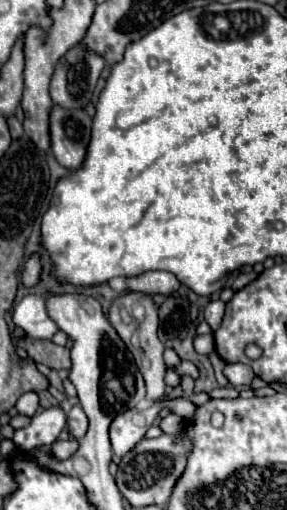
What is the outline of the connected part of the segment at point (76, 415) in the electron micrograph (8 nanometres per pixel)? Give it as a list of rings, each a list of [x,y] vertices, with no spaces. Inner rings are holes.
[[[73,405],[73,409],[67,413],[67,427],[75,439],[81,439],[87,433],[87,415],[83,413],[81,405]]]

